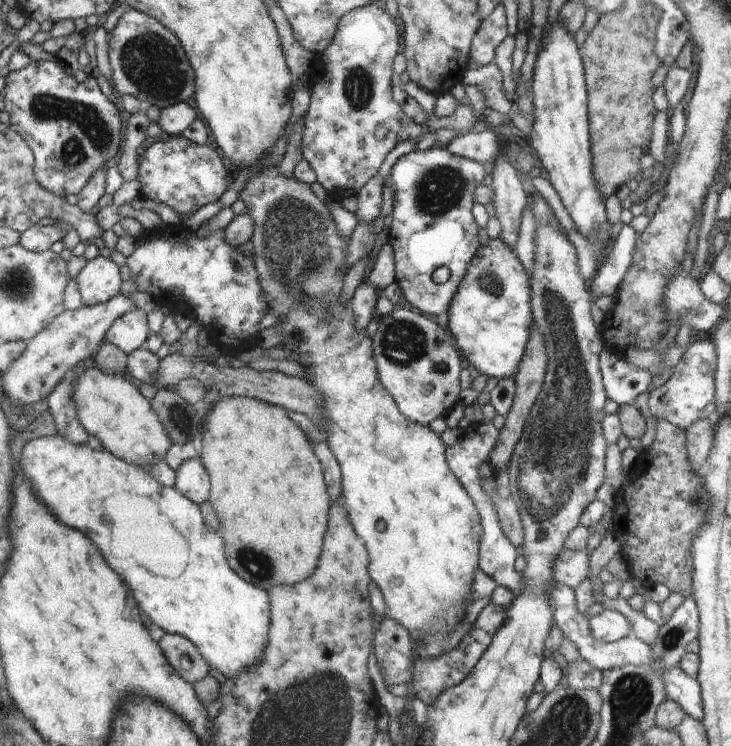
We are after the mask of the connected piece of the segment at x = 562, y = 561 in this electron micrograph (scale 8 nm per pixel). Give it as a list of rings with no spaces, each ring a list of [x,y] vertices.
[[[562,549],[554,558],[552,565],[553,575],[556,581],[575,589],[580,582],[590,576],[589,558],[590,551],[578,549]]]

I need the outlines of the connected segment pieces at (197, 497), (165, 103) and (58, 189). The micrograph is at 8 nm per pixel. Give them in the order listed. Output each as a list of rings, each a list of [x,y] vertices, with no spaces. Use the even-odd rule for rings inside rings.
[[[198,457],[187,460],[175,472],[175,487],[194,504],[209,500],[209,474]]]
[[[138,9],[126,10],[112,31],[108,44],[113,72],[112,88],[120,95],[130,95],[150,106],[163,109],[176,103],[192,102],[195,74],[178,38],[158,20]]]
[[[58,59],[32,61],[25,68],[10,72],[3,89],[10,128],[22,136],[33,152],[38,184],[62,198],[67,194],[79,195],[97,168],[106,166],[122,149],[118,108],[100,91],[94,78],[80,83],[66,74],[65,68]]]

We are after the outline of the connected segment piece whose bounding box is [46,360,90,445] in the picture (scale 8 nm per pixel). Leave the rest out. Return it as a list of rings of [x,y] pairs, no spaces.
[[[84,360],[74,365],[46,397],[48,408],[58,427],[58,433],[77,445],[86,445],[89,434],[80,424],[73,394],[78,378],[89,364],[88,360]]]

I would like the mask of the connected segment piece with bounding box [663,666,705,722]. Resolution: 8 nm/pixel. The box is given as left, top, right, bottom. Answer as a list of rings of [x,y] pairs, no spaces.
[[[679,666],[665,667],[663,681],[667,698],[676,701],[688,716],[701,722],[705,714],[698,681],[689,677]]]

